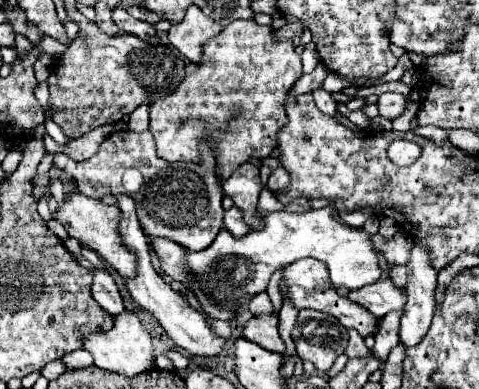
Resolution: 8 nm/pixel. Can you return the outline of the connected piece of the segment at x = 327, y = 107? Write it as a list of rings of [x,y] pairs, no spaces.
[[[319,88],[319,90],[315,90],[315,92],[313,92],[313,100],[315,100],[317,108],[319,108],[323,114],[333,116],[333,114],[337,112],[337,102],[335,102],[335,100],[331,98],[331,94],[329,94],[329,92],[325,92],[323,88]]]

